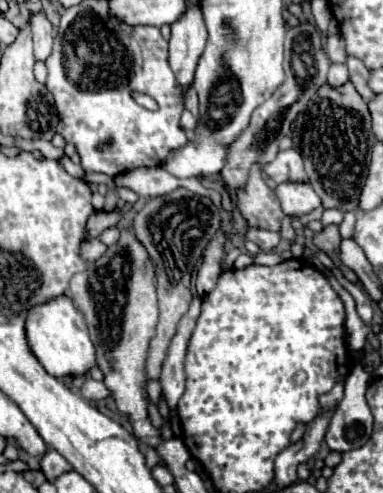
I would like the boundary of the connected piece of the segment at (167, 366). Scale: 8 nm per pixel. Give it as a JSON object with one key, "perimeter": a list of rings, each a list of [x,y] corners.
{"perimeter":[[[194,296],[188,314],[180,320],[180,326],[176,330],[176,336],[172,338],[168,356],[162,366],[160,384],[162,384],[164,396],[166,396],[166,404],[172,412],[172,420],[178,416],[176,406],[184,394],[184,358],[186,358],[186,348],[188,348],[188,342],[190,342],[198,316],[200,316],[200,298]]]}

